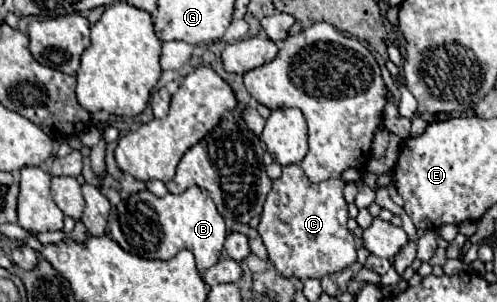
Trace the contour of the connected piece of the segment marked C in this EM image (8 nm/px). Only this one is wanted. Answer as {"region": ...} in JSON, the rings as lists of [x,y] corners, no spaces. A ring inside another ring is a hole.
{"region":[[[298,164],[282,168],[282,176],[274,180],[272,190],[260,214],[258,232],[268,250],[268,260],[284,278],[322,278],[340,272],[356,262],[354,236],[346,228],[348,208],[342,196],[342,180],[324,180],[312,184]]]}

